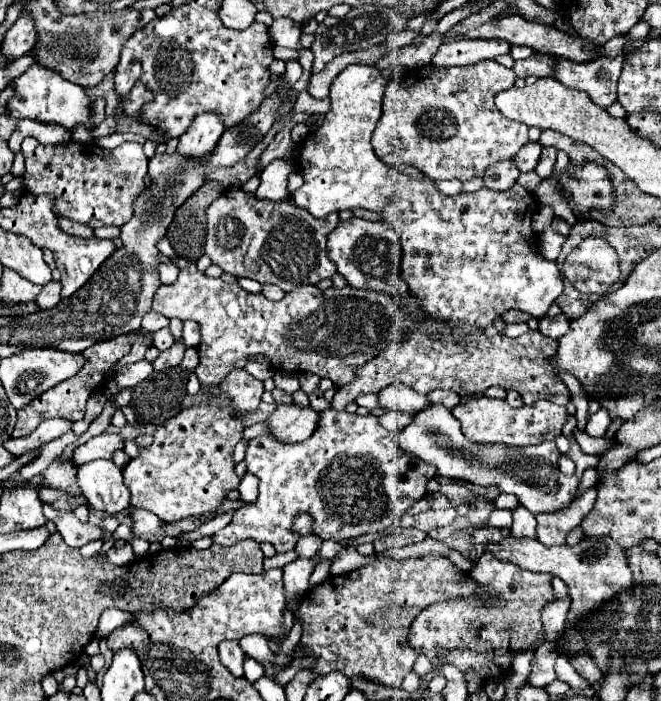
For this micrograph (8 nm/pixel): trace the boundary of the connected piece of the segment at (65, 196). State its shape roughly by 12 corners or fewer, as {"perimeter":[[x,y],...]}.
{"perimeter":[[25,138],[25,188],[57,216],[123,226],[145,188],[143,146]]}

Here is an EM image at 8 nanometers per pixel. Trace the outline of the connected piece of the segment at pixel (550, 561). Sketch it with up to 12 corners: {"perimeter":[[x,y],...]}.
{"perimeter":[[609,536],[575,546],[529,538],[485,544],[497,558],[559,576],[565,630],[631,584]]}

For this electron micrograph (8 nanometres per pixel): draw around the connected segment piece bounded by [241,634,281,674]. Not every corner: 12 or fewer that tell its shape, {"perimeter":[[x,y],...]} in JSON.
{"perimeter":[[265,634],[241,638],[247,656],[265,660],[269,674],[281,672],[273,668],[275,654]]}

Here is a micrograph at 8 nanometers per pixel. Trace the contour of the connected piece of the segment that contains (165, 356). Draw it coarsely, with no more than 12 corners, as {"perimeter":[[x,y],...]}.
{"perimeter":[[175,342],[153,362],[153,370],[181,364],[185,344]]}

